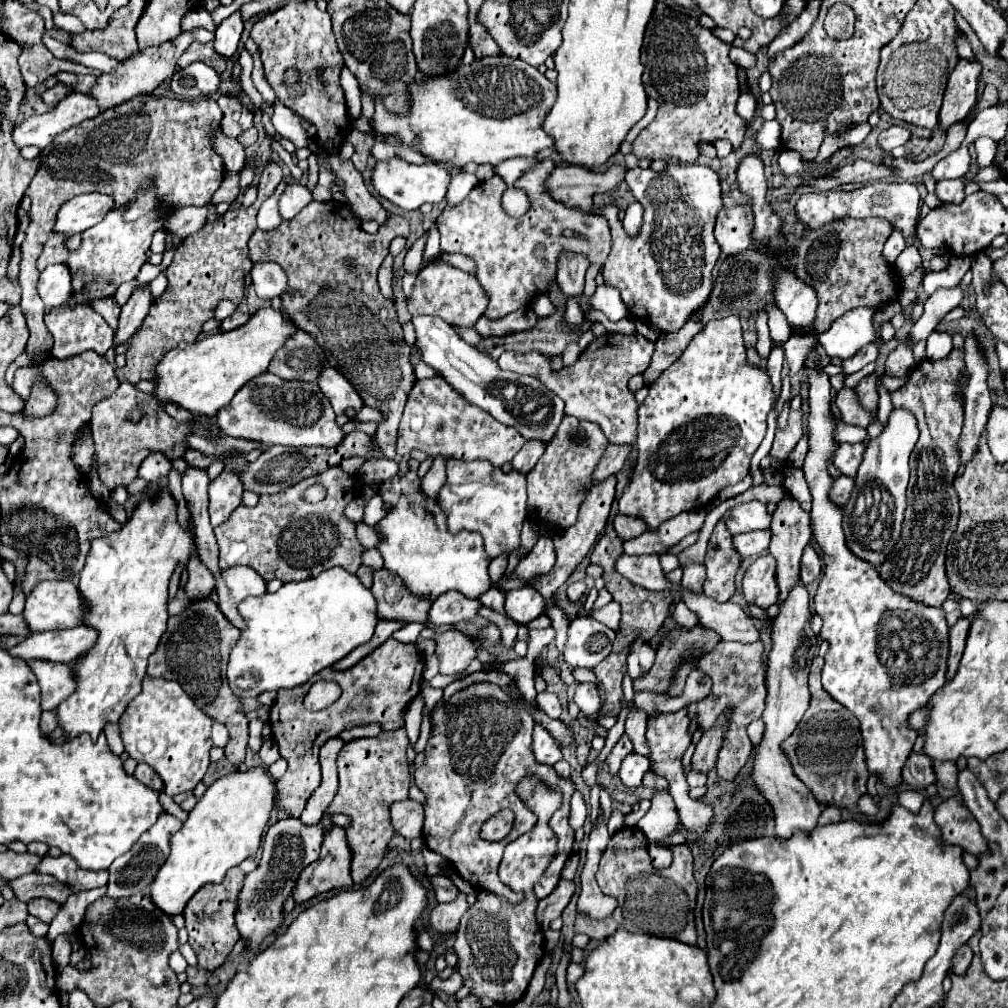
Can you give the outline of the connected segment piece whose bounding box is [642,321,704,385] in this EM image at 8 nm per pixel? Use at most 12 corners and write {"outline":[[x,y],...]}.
{"outline":[[688,321],[676,333],[662,333],[652,363],[642,373],[644,385],[668,369],[702,323]]}

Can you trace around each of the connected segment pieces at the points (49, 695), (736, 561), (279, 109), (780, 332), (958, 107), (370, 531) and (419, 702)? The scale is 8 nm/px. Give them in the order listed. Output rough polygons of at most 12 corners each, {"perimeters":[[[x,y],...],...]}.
{"perimeters":[[[28,665],[42,687],[42,711],[74,691],[70,665]],[[718,521],[706,553],[704,593],[718,603],[734,595],[740,555]],[[274,101],[272,125],[298,149],[306,147],[300,117]],[[767,305],[772,341],[784,344],[791,336],[785,315],[776,305]],[[978,61],[950,73],[938,127],[948,131],[976,105]],[[358,523],[356,535],[366,549],[378,547],[380,537],[374,527]],[[419,695],[405,714],[405,729],[412,746],[418,740],[425,708]]]}

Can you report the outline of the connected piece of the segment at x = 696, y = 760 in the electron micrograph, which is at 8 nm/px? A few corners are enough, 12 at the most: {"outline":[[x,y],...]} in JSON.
{"outline":[[726,715],[708,729],[692,755],[694,771],[710,771],[720,753]]}

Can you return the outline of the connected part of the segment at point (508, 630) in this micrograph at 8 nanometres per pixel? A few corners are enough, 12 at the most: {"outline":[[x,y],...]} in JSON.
{"outline":[[488,607],[478,609],[478,617],[494,623],[502,633],[502,645],[516,641],[518,624],[504,613]]}

